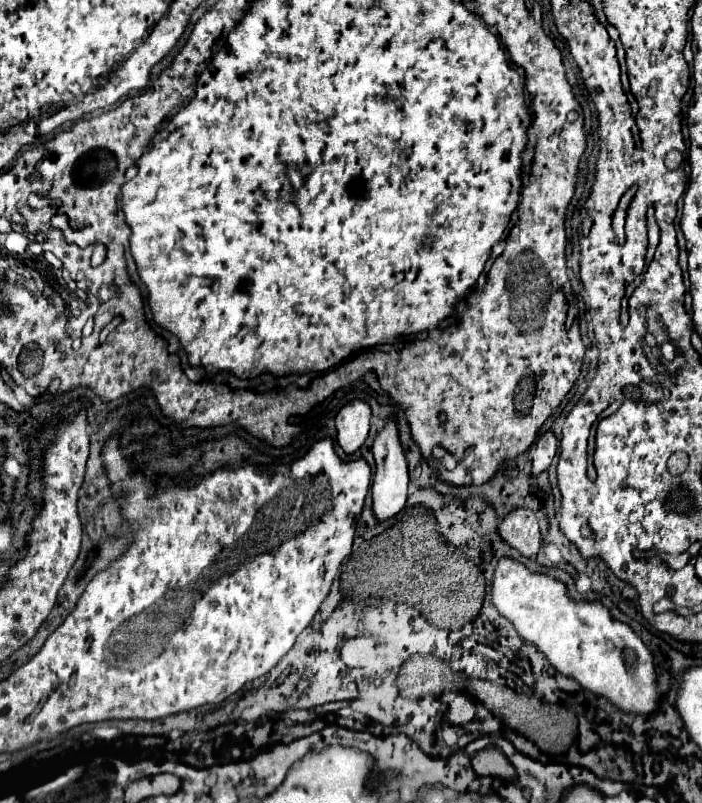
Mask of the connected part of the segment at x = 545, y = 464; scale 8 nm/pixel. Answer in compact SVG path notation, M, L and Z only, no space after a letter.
M552 431L542 433L534 445L534 459L532 459L532 477L538 477L542 471L546 471L556 455L556 437Z

